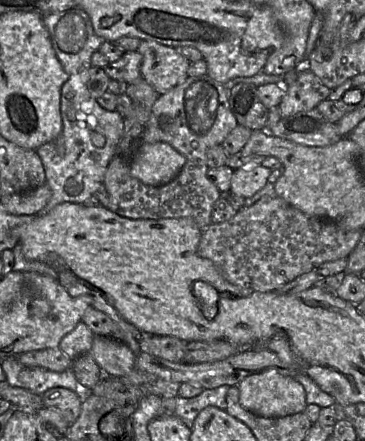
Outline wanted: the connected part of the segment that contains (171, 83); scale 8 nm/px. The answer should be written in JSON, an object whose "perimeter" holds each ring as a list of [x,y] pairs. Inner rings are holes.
{"perimeter":[[[141,40],[138,51],[142,55],[141,75],[159,95],[182,84],[189,77],[187,70],[190,61],[174,47]]]}

